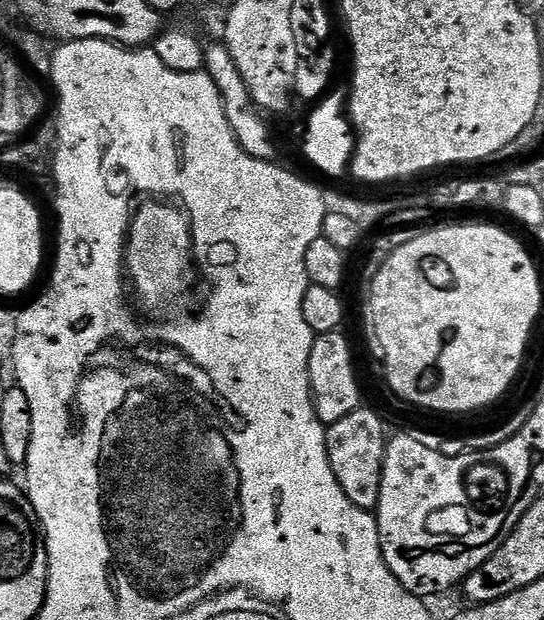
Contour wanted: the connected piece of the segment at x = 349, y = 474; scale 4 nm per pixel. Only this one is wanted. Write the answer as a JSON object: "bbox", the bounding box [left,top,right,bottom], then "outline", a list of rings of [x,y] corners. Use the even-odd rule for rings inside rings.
{"bbox":[325,408,388,511],"outline":[[[357,408],[350,412],[350,416],[342,416],[342,420],[331,423],[325,429],[326,452],[330,460],[330,468],[338,480],[344,495],[358,508],[375,511],[380,499],[380,485],[382,484],[382,468],[384,467],[384,453],[388,447],[384,422],[372,410]]]}

